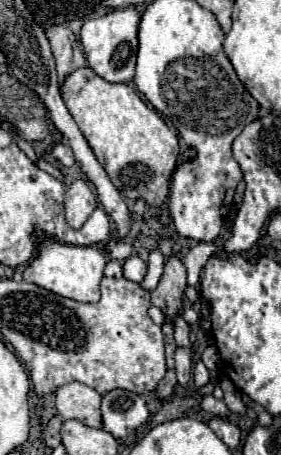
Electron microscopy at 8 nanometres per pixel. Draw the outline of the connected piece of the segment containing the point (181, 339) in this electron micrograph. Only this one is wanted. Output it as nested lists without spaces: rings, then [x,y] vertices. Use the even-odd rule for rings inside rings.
[[[183,318],[175,320],[175,342],[179,348],[189,348],[195,354],[193,344],[189,342],[189,324]]]

